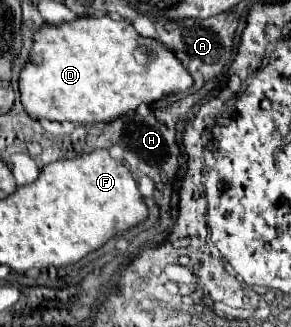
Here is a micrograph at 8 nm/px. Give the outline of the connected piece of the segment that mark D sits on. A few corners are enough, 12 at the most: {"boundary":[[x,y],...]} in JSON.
{"boundary":[[131,22],[33,34],[31,118],[111,122],[191,74]]}

